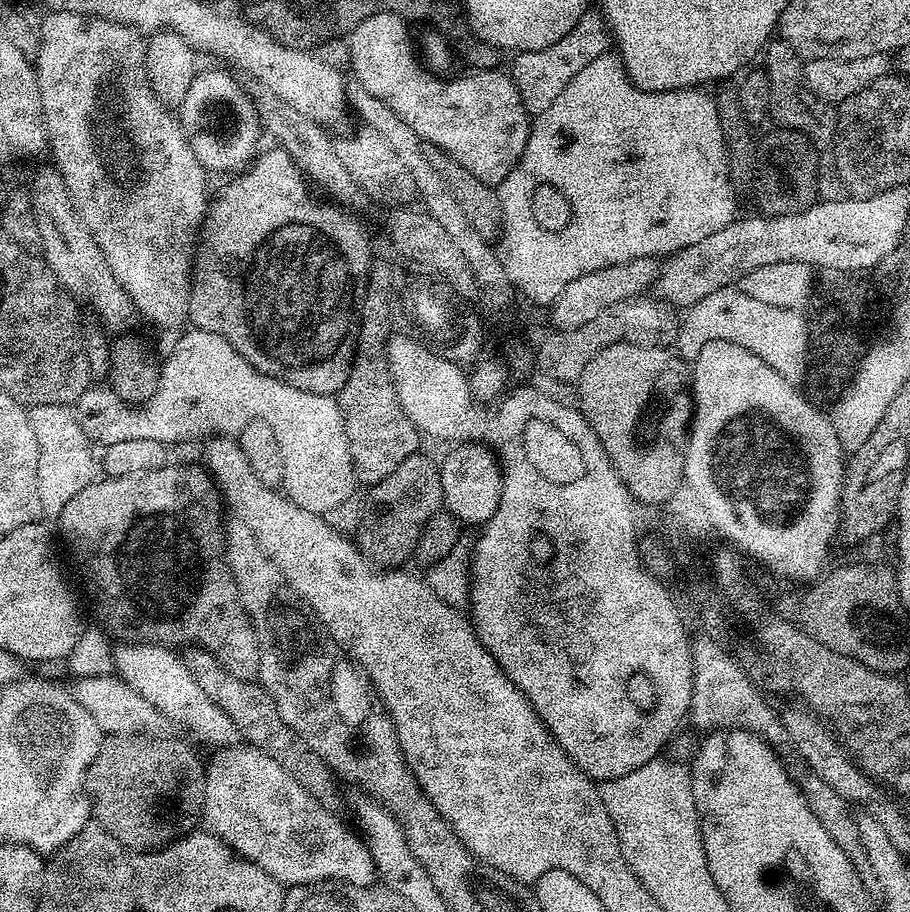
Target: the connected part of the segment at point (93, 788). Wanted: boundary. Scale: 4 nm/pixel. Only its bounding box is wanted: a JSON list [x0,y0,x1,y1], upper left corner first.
[84,734,205,850]

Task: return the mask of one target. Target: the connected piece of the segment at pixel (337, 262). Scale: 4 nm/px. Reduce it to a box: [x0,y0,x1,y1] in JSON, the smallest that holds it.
[188,146,374,397]

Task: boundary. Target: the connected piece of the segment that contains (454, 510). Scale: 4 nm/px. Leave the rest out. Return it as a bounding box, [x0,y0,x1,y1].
[440,442,502,526]

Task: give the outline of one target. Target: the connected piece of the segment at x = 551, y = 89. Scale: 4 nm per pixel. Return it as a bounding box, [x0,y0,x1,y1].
[510,10,610,118]

